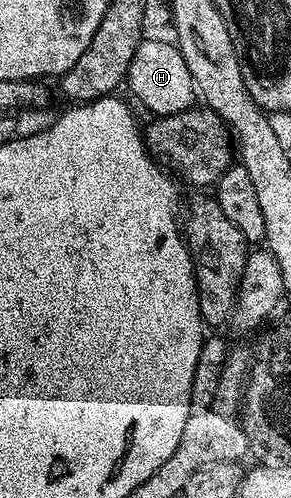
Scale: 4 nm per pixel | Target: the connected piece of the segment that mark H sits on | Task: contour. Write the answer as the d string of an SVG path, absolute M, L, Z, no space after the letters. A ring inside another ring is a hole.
M143 38L132 57L125 82L135 97L133 100L140 101L153 116L183 113L193 108L198 99L191 71L177 44L162 39Z

